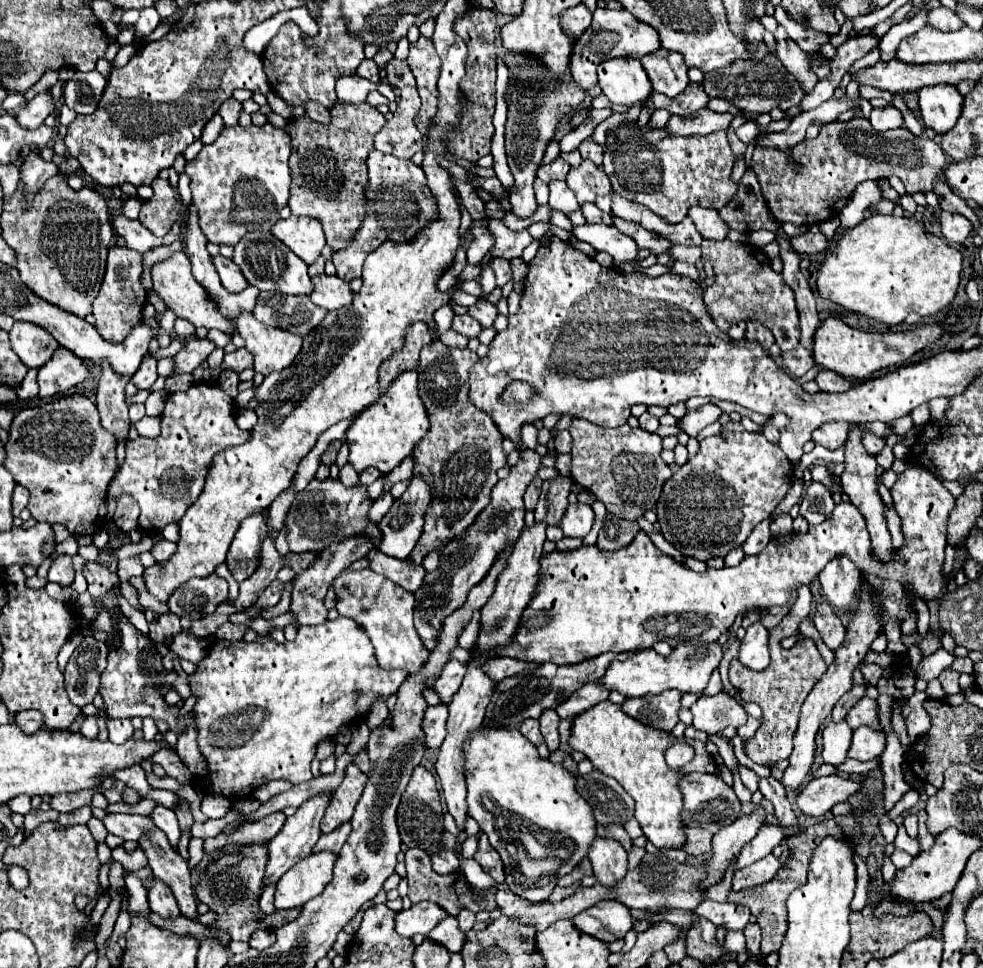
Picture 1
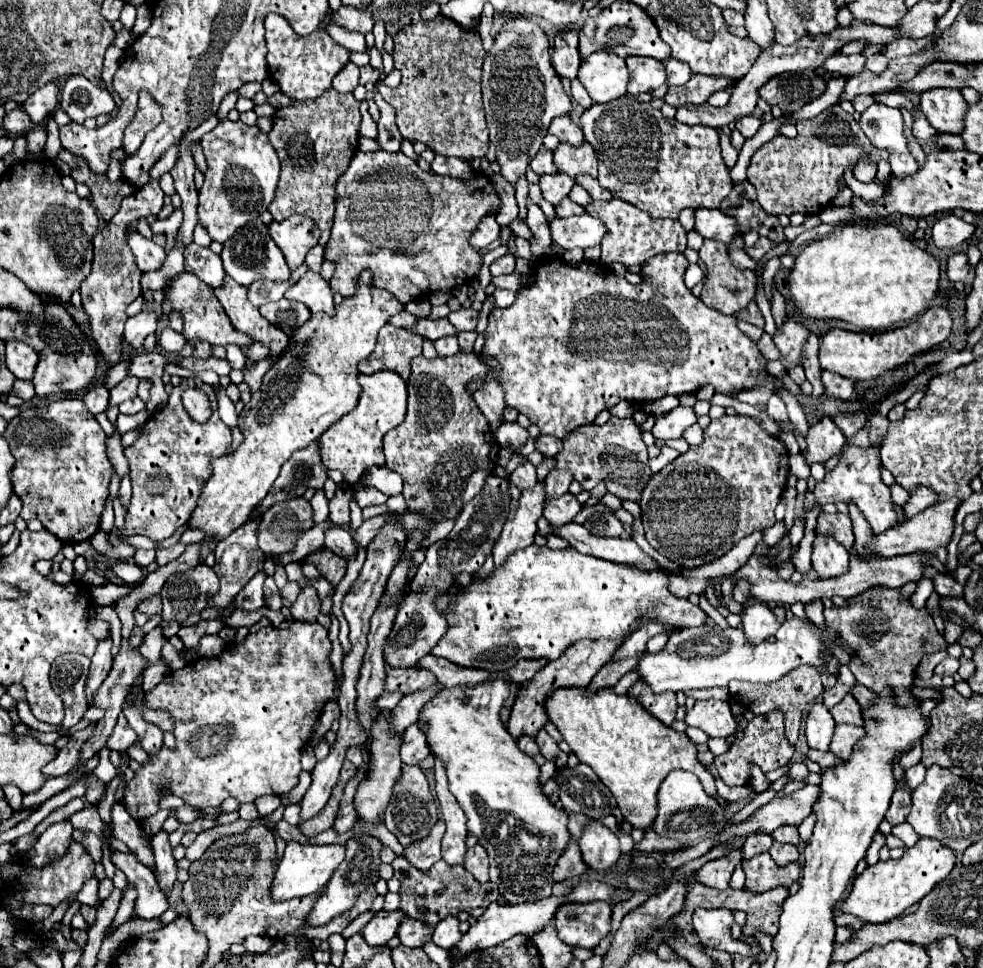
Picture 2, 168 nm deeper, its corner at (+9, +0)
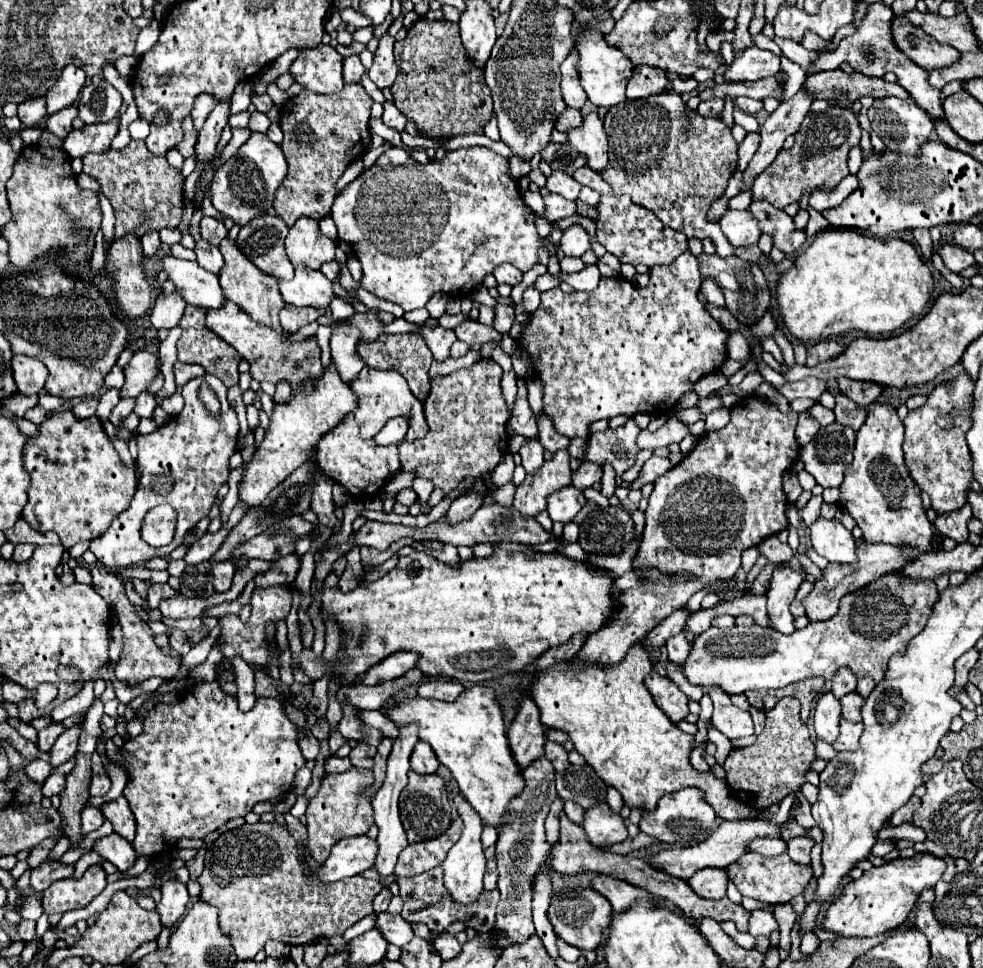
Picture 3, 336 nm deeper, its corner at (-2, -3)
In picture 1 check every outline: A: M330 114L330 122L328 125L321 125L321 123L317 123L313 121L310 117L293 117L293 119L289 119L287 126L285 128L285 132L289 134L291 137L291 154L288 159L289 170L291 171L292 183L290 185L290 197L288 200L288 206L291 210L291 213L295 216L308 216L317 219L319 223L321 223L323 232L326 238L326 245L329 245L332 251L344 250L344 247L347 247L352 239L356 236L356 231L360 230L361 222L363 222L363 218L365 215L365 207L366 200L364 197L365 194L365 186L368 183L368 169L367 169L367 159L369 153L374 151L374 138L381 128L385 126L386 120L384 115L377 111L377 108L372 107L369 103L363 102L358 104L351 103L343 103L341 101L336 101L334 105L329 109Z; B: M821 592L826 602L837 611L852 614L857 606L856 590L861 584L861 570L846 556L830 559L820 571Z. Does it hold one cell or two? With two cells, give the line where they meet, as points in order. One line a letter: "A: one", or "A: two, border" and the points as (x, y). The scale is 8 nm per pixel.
A: one
B: one

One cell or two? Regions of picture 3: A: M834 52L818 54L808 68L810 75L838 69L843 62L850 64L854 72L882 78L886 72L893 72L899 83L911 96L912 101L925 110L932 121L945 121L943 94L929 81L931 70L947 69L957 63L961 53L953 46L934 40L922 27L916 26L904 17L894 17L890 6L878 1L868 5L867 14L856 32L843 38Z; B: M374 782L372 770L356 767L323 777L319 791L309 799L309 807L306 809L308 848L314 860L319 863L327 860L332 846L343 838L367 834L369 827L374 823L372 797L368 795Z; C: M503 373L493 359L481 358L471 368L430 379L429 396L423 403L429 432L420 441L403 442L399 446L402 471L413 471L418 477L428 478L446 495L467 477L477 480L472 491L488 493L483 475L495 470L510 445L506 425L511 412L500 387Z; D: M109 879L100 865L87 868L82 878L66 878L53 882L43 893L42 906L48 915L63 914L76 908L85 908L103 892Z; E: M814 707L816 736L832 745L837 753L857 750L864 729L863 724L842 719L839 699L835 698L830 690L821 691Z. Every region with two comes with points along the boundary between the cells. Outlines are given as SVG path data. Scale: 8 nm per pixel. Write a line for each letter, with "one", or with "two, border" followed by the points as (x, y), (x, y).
A: two, border (894, 17), (891, 25), (894, 43), (917, 65), (929, 71)
B: one
C: one
D: one
E: two, border (841, 718), (838, 721), (838, 733), (832, 745)

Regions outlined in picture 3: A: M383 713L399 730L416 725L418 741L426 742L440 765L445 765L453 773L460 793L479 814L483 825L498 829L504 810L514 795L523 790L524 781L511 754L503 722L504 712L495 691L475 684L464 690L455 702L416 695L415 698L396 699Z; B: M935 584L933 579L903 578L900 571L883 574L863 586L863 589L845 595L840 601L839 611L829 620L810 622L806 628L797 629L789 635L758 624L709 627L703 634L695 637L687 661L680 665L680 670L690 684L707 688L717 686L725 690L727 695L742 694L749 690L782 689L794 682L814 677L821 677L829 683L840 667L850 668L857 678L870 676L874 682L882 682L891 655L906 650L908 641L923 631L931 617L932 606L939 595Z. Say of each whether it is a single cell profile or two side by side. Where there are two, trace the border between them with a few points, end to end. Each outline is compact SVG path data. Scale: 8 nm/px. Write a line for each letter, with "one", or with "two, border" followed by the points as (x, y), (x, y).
A: one
B: one

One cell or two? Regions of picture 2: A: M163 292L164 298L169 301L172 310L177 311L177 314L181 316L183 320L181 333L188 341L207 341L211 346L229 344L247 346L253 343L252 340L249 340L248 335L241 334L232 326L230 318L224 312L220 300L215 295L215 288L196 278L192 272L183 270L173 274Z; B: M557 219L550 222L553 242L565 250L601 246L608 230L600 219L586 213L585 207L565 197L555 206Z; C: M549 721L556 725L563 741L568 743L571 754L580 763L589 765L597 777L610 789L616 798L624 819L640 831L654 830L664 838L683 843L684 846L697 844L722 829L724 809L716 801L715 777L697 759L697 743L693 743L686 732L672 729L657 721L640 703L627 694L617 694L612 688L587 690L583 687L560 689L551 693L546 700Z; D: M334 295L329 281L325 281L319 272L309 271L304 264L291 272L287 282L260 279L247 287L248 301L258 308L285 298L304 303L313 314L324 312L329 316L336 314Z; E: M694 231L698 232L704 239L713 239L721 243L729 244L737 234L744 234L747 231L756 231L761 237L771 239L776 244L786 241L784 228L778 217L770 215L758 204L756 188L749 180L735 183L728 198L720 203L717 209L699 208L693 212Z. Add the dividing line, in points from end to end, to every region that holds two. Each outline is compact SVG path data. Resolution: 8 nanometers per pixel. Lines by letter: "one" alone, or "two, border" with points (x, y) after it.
A: one
B: two, border (586, 213), (571, 216), (557, 218)
C: two, border (715, 798), (689, 770), (673, 768), (658, 787), (658, 805), (653, 829)
D: two, border (308, 271), (283, 294), (284, 297)
E: two, border (718, 208), (734, 219), (739, 233)

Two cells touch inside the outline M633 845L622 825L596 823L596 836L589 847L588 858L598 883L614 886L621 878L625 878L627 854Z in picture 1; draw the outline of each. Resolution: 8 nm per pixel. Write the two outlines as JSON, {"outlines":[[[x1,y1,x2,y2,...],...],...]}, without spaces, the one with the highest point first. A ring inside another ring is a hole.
{"outlines":[[[596,823,596,836,615,839,618,843,621,843,621,846,623,846,627,852,629,852,634,845,625,828,618,824,600,825]],[[595,836,589,847,588,858,597,882,614,886,621,878,625,878,628,870,627,854,627,850,615,839]]]}

